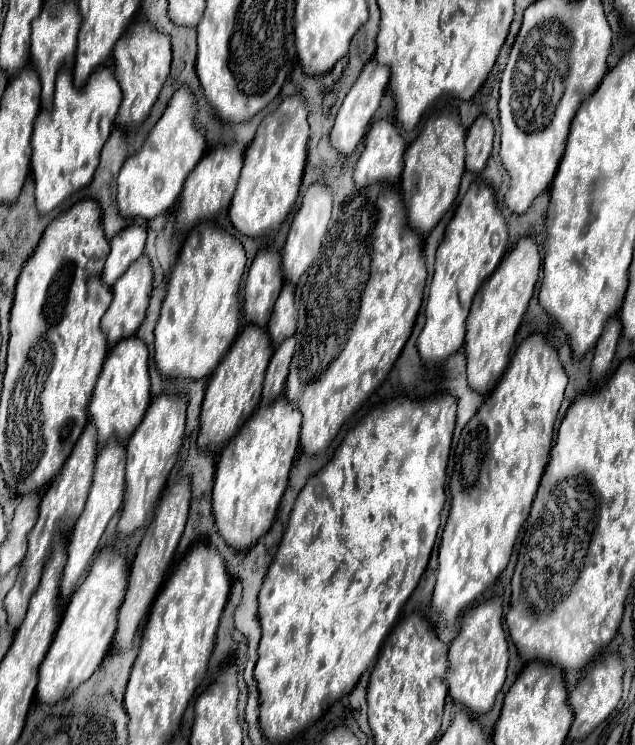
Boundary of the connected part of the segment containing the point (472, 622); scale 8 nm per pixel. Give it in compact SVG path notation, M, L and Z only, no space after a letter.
M496 596L464 614L460 634L450 644L448 670L444 674L450 698L468 706L476 714L488 712L506 680L506 666L508 642L502 630L502 600Z

